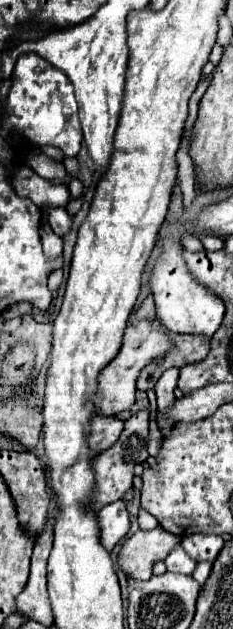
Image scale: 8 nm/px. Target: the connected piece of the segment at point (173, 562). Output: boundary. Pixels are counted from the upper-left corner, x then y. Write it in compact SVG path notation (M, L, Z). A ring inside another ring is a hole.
M176 545L176 549L171 551L168 557L164 559L164 563L166 563L168 571L182 573L182 575L192 575L194 569L196 569L196 561L190 559L180 545Z

